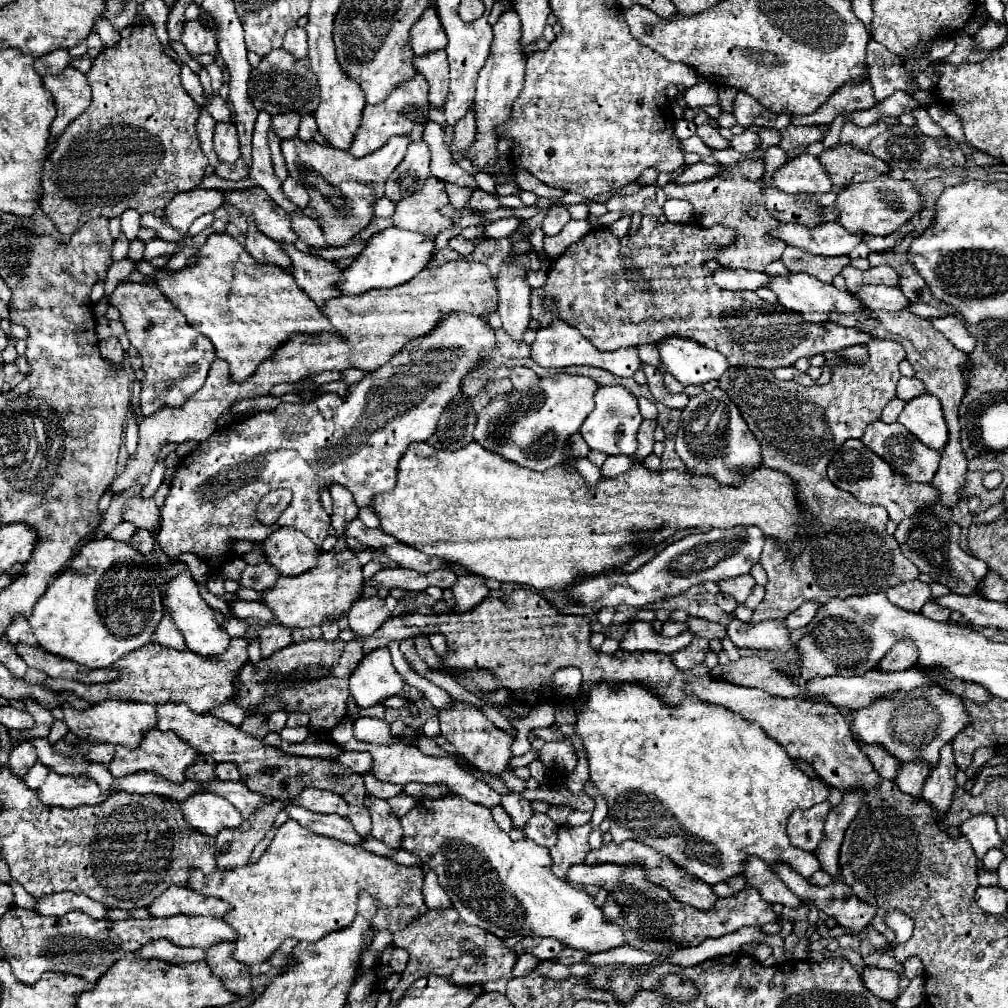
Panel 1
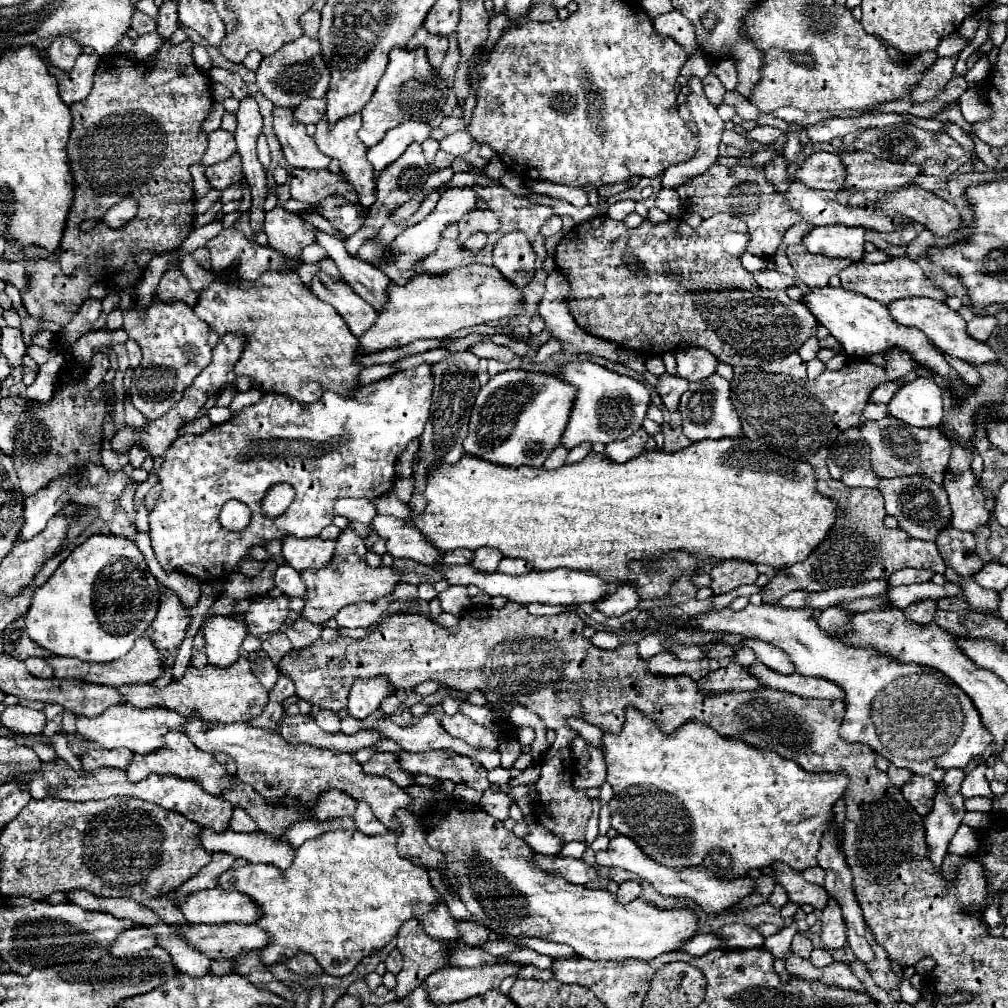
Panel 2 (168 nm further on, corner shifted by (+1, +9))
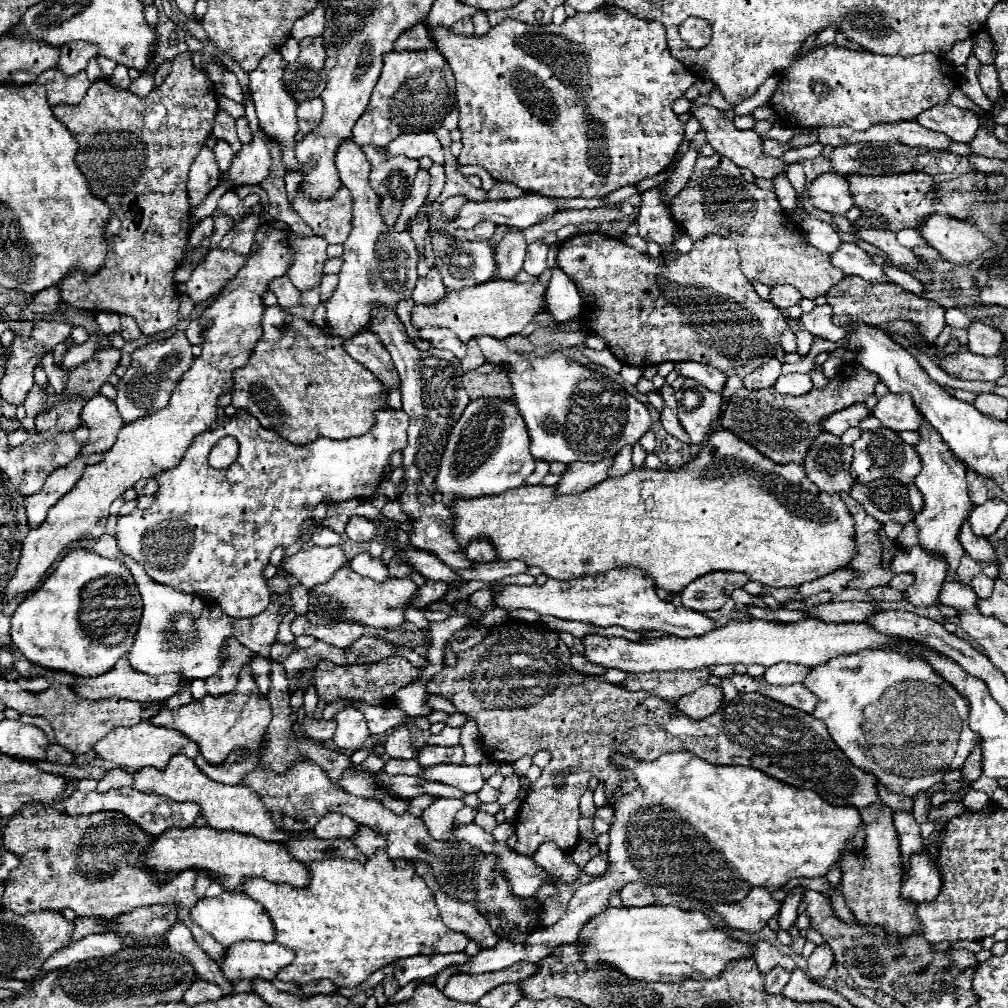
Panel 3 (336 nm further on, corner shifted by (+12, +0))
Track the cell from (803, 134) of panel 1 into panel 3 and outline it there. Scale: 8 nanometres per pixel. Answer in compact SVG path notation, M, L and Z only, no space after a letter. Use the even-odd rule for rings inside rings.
M899 121L899 125L875 125L863 133L853 133L847 143L855 141L895 141L907 147L927 147L933 151L949 151L951 139L945 133L929 131L917 121Z

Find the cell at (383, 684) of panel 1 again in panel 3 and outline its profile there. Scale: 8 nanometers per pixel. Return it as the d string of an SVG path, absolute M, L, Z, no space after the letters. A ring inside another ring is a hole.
M345 707L336 717L335 735L333 735L333 743L337 749L343 751L357 751L363 747L365 739L371 735L367 729L367 721L363 717L363 713L359 713L355 707Z

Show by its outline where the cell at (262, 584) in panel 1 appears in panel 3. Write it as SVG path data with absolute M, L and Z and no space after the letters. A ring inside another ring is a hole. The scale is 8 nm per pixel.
M303 585L291 587L291 599L293 599L293 611L297 615L305 615L309 609L309 591Z

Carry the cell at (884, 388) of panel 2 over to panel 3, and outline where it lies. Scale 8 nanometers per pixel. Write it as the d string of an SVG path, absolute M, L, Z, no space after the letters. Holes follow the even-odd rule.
M859 403L859 405L851 405L851 409L843 409L843 411L831 413L829 417L825 417L819 423L819 427L823 431L827 431L827 433L835 433L837 437L841 437L849 427L857 427L859 421L863 417L867 417L867 415L871 415L869 409L863 403Z

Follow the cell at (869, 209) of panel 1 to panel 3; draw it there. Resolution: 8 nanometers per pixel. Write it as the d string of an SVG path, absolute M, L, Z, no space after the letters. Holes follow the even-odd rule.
M931 215L923 229L919 229L923 239L935 247L947 261L971 263L979 259L995 243L987 239L973 223L961 219L947 219L941 215Z

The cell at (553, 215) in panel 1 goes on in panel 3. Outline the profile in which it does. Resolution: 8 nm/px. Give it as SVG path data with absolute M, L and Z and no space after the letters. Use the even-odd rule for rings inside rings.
M537 241L537 243L531 243L529 249L527 249L527 259L525 259L525 265L523 269L533 275L533 277L539 277L547 265L545 265L545 259L547 259L547 245Z

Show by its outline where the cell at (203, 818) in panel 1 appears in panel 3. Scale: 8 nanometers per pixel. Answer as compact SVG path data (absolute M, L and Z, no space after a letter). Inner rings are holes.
M119 789L119 793L83 793L75 791L69 799L65 799L65 811L67 815L87 815L87 813L97 813L97 811L119 811L125 813L133 823L137 823L145 833L149 835L159 835L171 827L191 827L193 821L201 815L201 809L195 803L175 803L167 797L155 797L149 793L141 793L137 789Z

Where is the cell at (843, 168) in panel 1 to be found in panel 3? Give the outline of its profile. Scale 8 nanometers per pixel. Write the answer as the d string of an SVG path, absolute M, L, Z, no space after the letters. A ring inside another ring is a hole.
M897 173L887 175L851 175L849 179L855 205L863 213L873 213L883 217L887 227L897 233L901 229L919 229L923 221L933 215L931 201L935 199L937 185L933 177L925 173Z

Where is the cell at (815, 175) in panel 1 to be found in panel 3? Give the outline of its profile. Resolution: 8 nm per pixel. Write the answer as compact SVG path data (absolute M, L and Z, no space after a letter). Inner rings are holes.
M825 173L809 185L809 203L831 215L845 215L853 207L853 195L845 177Z

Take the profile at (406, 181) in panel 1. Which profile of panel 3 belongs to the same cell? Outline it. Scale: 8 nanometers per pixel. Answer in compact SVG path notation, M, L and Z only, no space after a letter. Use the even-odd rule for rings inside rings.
M365 145L361 149L371 163L371 187L381 197L379 213L383 221L393 227L401 213L403 201L411 193L419 163L405 155L387 155L383 149L375 149L375 145Z

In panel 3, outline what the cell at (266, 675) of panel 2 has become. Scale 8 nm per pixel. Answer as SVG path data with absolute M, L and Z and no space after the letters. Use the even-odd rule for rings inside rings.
M401 725L395 727L385 741L385 753L389 757L403 757L403 759L417 759L417 751L411 747L411 729Z

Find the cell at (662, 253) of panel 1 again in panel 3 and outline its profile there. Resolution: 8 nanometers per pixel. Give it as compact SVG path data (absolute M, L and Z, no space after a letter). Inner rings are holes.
M579 233L561 243L557 265L591 297L591 305L587 305L581 315L583 323L591 333L601 335L611 353L625 365L645 369L665 361L697 361L713 365L729 377L745 377L773 357L779 335L789 327L779 309L763 301L741 273L735 243L719 235L707 235L693 245L691 253L679 255L677 261L663 259L659 263L651 255L643 255L619 239L603 233Z

